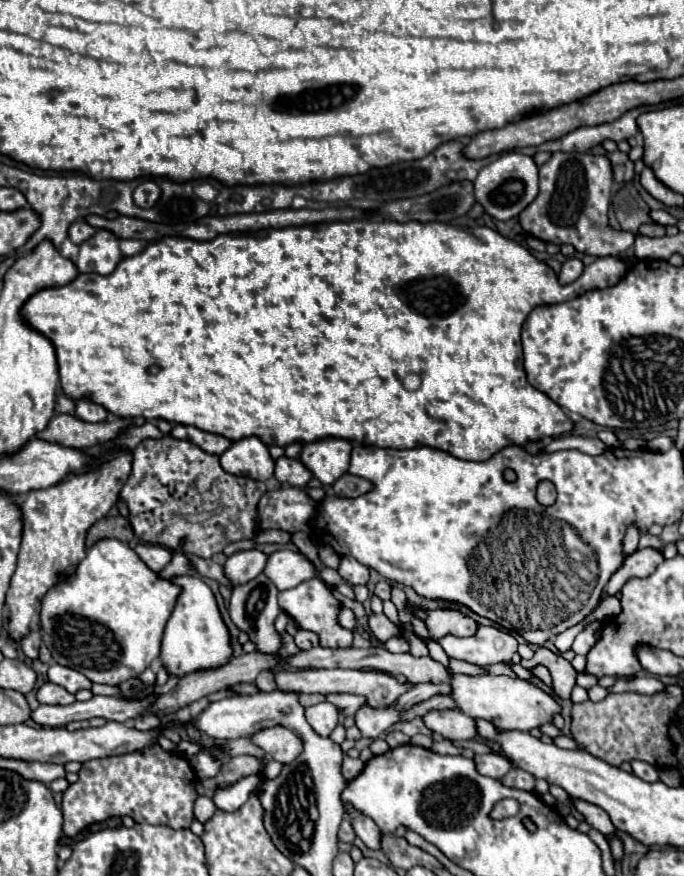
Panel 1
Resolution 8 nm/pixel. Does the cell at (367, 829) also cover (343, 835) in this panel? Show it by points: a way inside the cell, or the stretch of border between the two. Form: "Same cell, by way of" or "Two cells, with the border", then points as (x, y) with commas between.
Two cells, with the border (345, 816), (349, 817), (350, 823), (354, 828), (354, 833), (356, 833), (357, 836)

